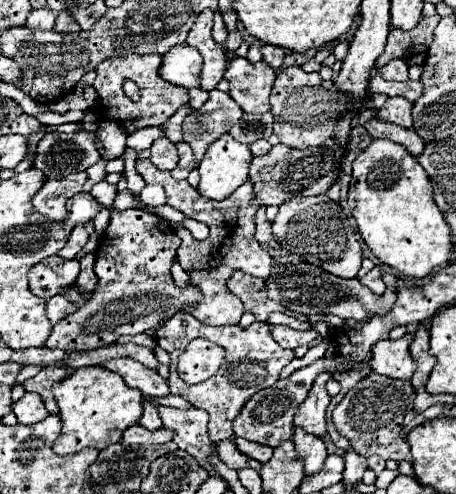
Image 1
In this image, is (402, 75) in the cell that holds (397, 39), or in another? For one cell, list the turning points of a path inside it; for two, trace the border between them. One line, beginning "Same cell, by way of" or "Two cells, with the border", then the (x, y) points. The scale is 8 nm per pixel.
Two cells, with the border (375, 69), (383, 67), (384, 65), (387, 65), (390, 61), (396, 59), (405, 59), (408, 61)

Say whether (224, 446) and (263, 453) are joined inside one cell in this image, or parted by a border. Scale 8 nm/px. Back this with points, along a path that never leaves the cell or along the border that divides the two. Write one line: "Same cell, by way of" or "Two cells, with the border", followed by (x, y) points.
Two cells, with the border (233, 438), (233, 444), (236, 444), (240, 453), (263, 464)

